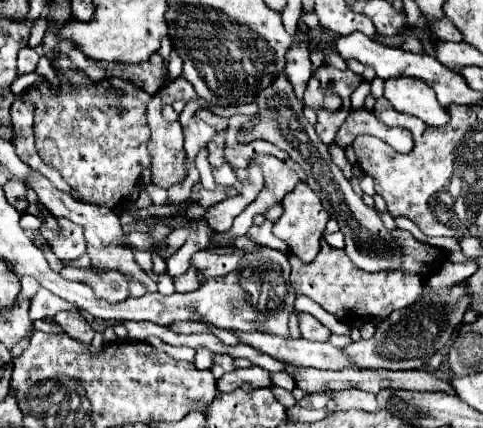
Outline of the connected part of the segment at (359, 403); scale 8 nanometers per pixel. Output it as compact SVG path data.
M346 389L346 391L332 391L330 399L336 401L338 409L364 409L364 411L376 411L376 399L372 393L360 391L360 389Z

